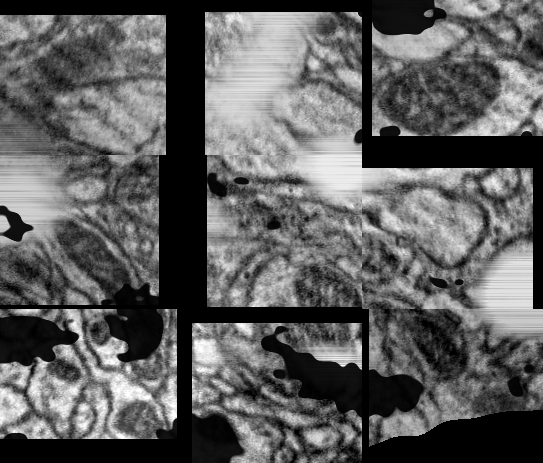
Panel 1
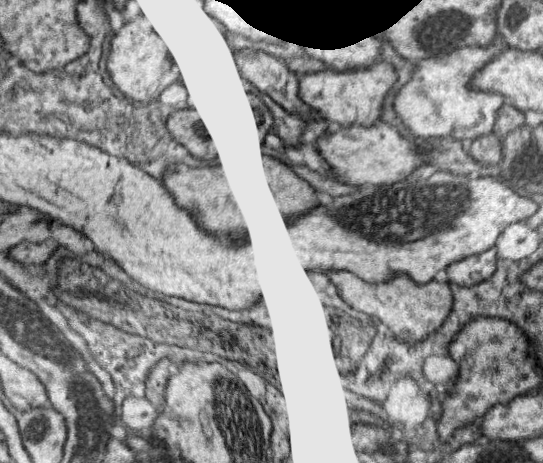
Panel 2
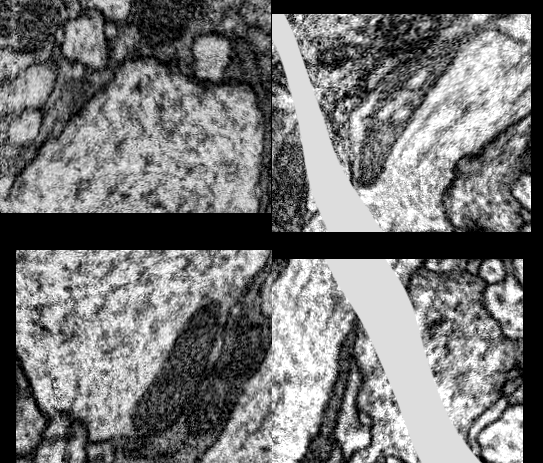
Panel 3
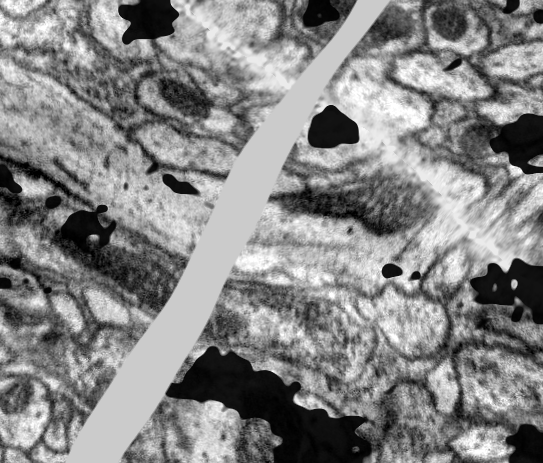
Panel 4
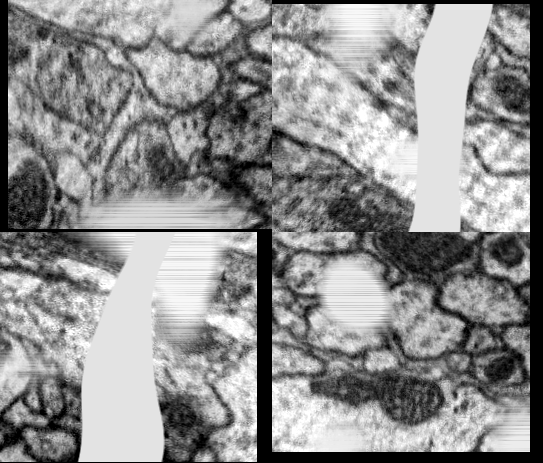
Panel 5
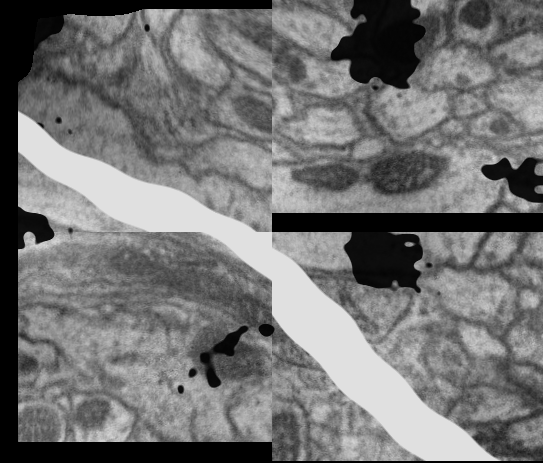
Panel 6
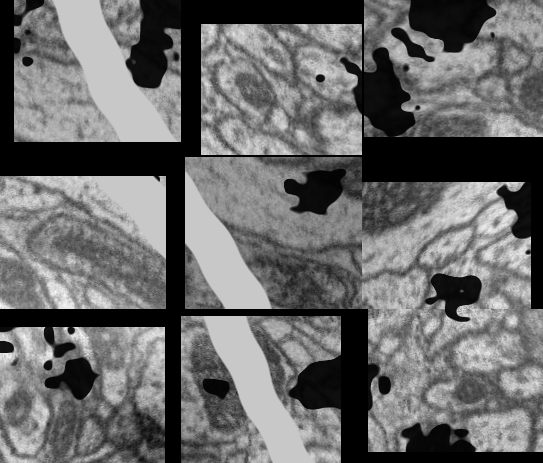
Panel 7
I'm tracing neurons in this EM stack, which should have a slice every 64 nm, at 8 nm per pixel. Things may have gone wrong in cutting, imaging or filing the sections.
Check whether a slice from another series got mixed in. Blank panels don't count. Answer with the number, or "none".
3

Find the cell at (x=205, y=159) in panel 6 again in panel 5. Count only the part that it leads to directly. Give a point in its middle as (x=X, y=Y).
(x=501, y=151)

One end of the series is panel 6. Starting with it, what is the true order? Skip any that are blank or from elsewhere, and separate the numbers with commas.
6, 5, 4, 7, 2, 1

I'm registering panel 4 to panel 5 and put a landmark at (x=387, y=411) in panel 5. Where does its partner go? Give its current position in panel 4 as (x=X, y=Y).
(x=366, y=222)

